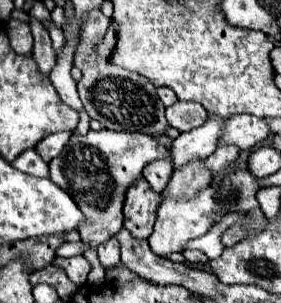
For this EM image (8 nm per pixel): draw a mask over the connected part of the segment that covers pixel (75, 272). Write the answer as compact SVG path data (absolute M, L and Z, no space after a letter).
M73 256L73 258L57 258L53 260L53 264L61 264L61 270L69 276L71 282L75 282L77 286L87 282L87 274L92 269L91 264L87 262L85 256Z

